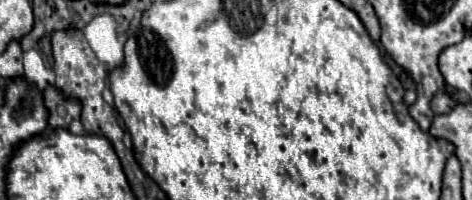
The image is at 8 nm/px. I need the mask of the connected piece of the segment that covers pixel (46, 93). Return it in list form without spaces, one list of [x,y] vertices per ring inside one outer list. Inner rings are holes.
[[[47,86],[43,90],[43,102],[45,102],[45,108],[49,110],[51,130],[57,130],[57,126],[69,128],[69,124],[73,122],[73,116],[81,114],[79,102],[67,100],[55,86]]]

